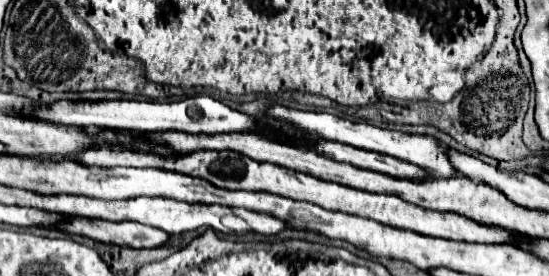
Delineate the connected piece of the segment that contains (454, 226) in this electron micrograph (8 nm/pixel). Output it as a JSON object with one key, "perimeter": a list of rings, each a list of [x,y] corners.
{"perimeter":[[[91,150],[91,154],[79,154],[79,158],[69,158],[69,160],[79,160],[85,166],[163,166],[169,170],[183,170],[183,174],[195,174],[199,178],[207,178],[215,186],[223,186],[227,190],[267,190],[273,194],[281,194],[285,198],[295,198],[295,200],[305,200],[311,204],[317,204],[327,210],[335,212],[345,212],[345,214],[355,214],[361,218],[371,218],[375,222],[395,226],[395,228],[405,228],[413,230],[419,234],[427,236],[437,236],[437,238],[449,238],[449,240],[463,240],[463,242],[493,242],[493,244],[509,244],[511,242],[511,232],[503,230],[499,226],[487,226],[473,222],[471,218],[453,214],[453,212],[433,212],[433,210],[423,210],[415,204],[403,202],[397,196],[385,196],[385,194],[371,194],[347,186],[339,186],[335,182],[323,182],[315,176],[289,170],[283,166],[275,166],[269,162],[257,162],[251,160],[239,152],[231,150],[199,150],[187,154],[183,162],[159,162],[159,158],[147,158],[147,154],[115,154],[111,150]]]}

